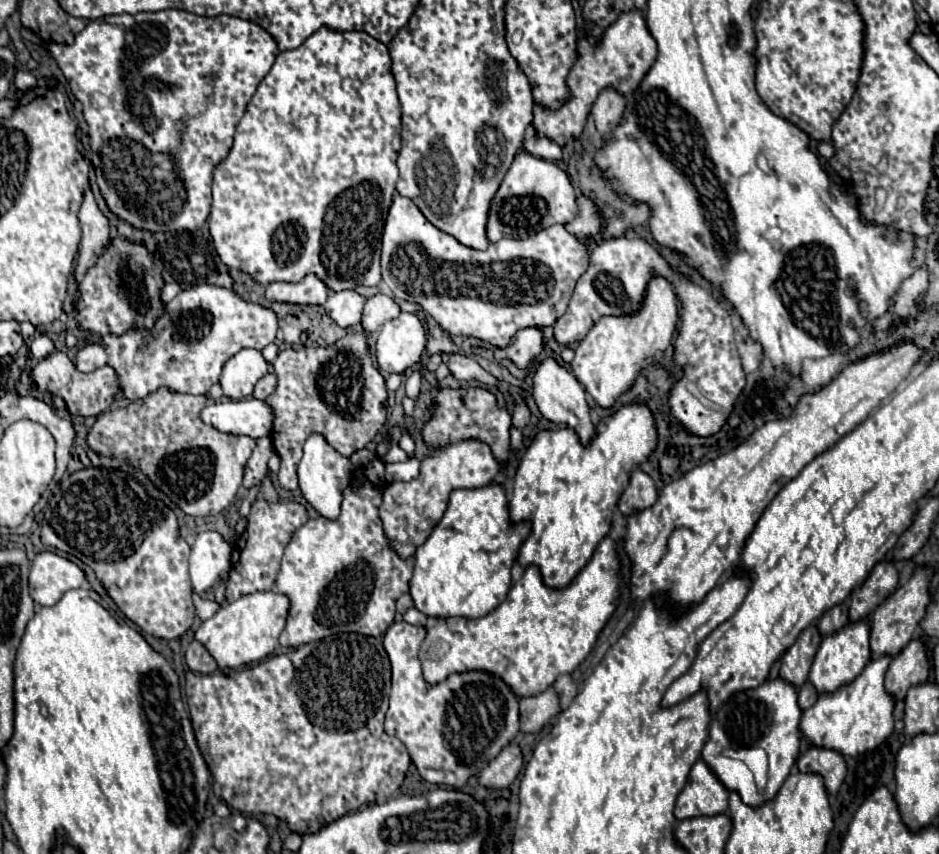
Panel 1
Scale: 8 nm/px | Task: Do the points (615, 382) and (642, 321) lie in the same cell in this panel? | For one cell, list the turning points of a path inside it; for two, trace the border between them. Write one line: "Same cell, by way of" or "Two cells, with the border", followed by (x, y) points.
Same cell, by way of (624, 379)

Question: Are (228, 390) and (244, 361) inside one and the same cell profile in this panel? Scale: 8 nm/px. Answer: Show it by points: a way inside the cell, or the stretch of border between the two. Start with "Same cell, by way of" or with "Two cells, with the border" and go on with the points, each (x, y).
Same cell, by way of (232, 375)

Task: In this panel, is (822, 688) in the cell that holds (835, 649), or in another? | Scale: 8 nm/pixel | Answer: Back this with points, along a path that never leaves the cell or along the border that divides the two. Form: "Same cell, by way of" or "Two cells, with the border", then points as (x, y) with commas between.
Same cell, by way of (823, 652), (817, 673)

